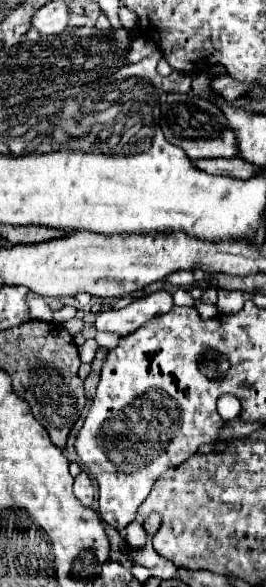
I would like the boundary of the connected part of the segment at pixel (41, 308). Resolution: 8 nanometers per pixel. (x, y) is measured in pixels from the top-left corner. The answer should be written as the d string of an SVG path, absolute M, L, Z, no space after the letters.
M29 295L29 307L31 307L31 317L33 319L41 319L41 321L51 321L53 319L53 311L49 309L49 305L43 297Z

